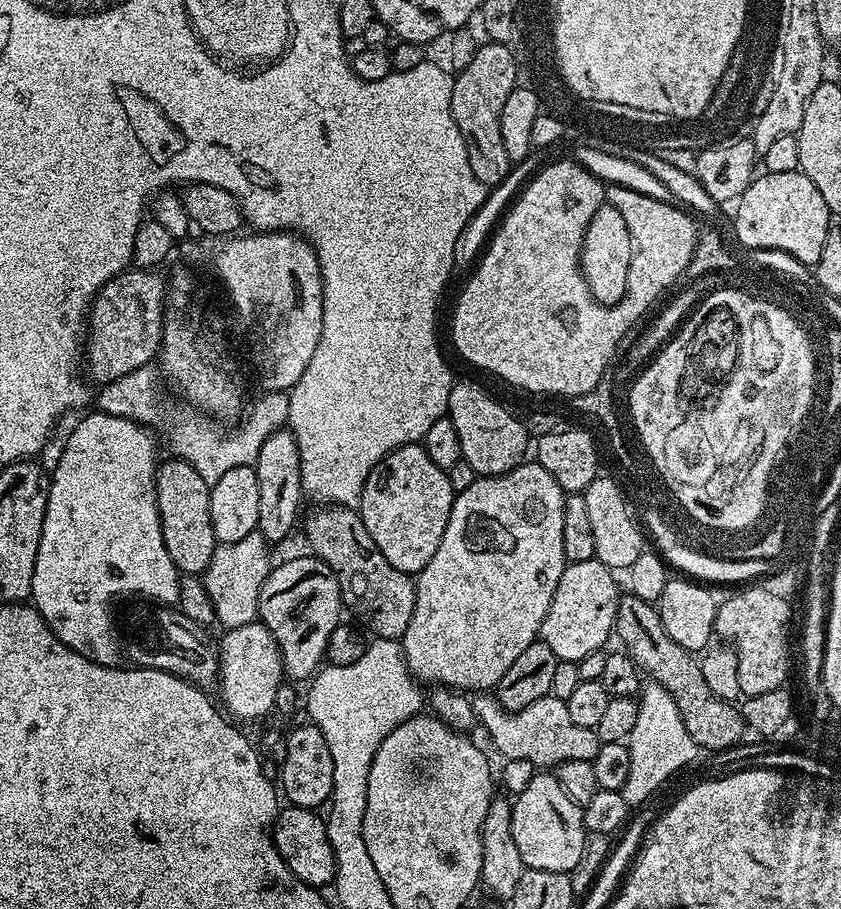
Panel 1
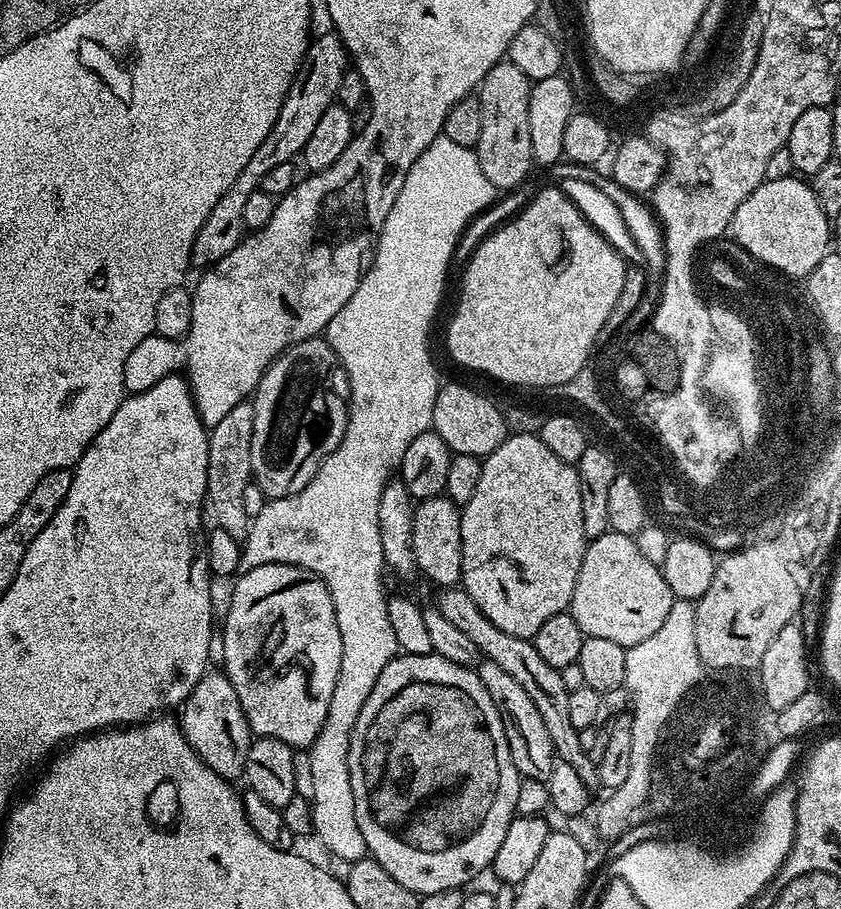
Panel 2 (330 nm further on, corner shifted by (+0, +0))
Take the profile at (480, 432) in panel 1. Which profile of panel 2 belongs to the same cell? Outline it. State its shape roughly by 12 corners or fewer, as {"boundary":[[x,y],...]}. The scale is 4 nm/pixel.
{"boundary":[[441,383],[431,431],[453,454],[488,456],[506,416],[464,384]]}

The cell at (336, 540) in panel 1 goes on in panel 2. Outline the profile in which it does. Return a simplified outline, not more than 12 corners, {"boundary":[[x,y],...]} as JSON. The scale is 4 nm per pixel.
{"boundary":[[463,586],[434,600],[483,659],[530,694],[553,753],[583,753],[560,669],[498,630]]}

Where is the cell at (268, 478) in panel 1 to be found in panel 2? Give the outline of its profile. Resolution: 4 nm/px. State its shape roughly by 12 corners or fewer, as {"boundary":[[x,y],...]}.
{"boundary":[[327,339],[292,344],[250,400],[252,480],[298,494],[342,442]]}

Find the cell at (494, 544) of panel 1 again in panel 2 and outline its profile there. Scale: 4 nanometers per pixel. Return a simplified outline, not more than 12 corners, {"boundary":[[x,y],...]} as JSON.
{"boundary":[[539,435],[483,457],[462,586],[506,634],[569,611],[582,486]]}

